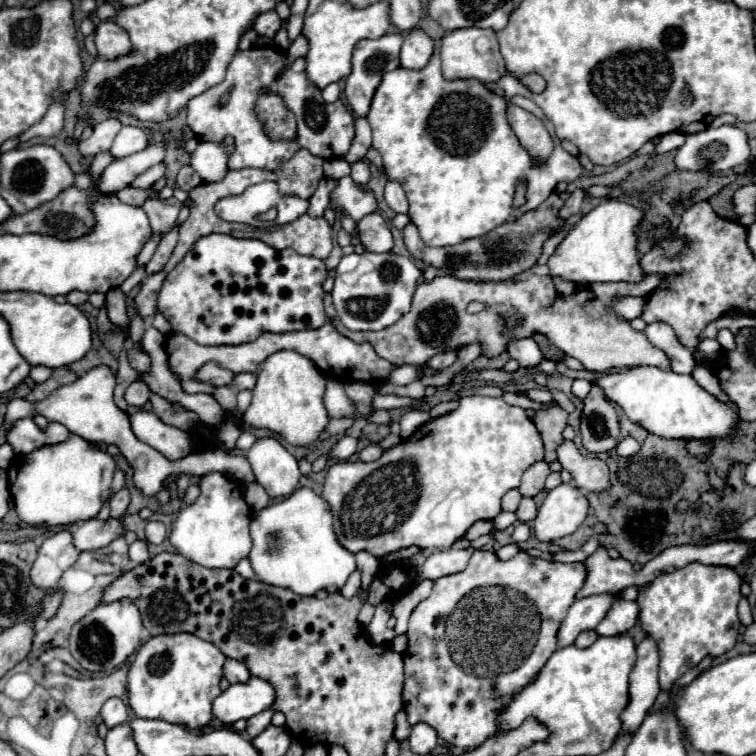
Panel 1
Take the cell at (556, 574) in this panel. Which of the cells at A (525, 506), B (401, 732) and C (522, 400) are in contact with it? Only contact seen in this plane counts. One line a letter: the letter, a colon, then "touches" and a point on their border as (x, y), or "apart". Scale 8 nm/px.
A: apart
B: touches (407, 717)
C: apart

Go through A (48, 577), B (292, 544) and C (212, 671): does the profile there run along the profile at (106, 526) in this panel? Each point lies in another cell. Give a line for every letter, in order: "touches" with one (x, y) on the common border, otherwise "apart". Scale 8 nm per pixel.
A: touches (73, 541)
B: apart
C: apart

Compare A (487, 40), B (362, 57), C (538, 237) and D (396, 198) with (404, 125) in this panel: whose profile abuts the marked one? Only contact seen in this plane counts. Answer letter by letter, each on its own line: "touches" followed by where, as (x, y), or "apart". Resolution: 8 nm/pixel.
A: touches (457, 78)
B: touches (377, 87)
C: touches (477, 236)
D: touches (404, 192)

